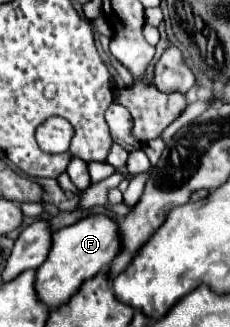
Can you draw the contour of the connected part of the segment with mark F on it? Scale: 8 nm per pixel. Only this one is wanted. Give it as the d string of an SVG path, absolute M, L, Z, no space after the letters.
M91 214L75 222L73 226L61 228L53 234L53 246L47 260L37 268L37 296L49 310L65 304L85 280L97 276L107 268L113 258L121 252L121 234L117 220L105 214Z

